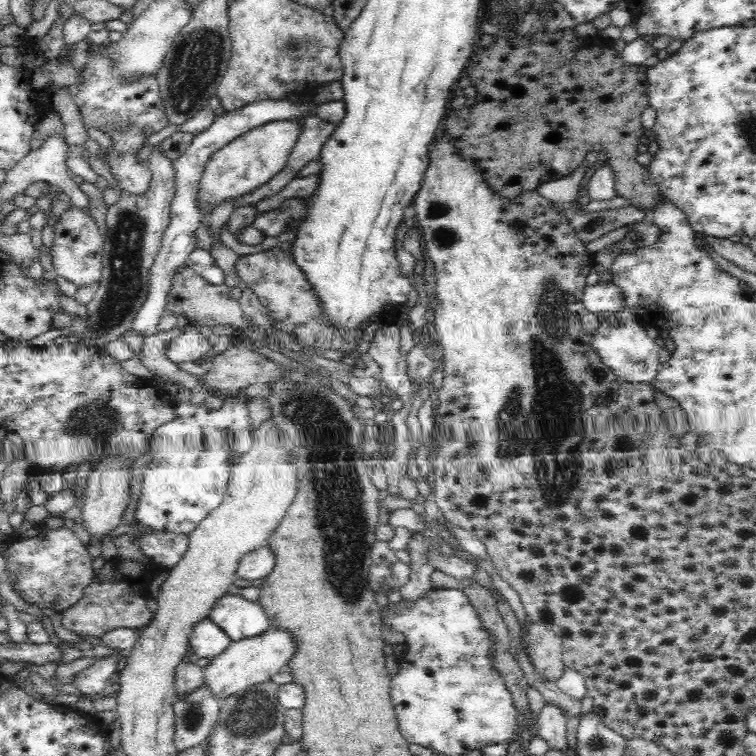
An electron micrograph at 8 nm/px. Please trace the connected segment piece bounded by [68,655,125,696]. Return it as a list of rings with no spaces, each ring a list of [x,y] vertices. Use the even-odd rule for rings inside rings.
[[[110,655],[97,660],[92,666],[73,674],[74,678],[68,684],[74,686],[83,695],[100,696],[107,692],[111,674],[117,672],[118,660],[124,656]]]

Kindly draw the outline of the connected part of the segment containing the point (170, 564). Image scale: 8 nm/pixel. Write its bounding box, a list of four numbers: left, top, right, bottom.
[140,534,189,569]

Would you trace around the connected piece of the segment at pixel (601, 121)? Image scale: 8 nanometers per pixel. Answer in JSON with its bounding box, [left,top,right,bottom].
[441,27,662,212]

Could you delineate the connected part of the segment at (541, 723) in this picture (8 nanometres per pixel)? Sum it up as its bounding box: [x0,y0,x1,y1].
[537,701,568,749]

